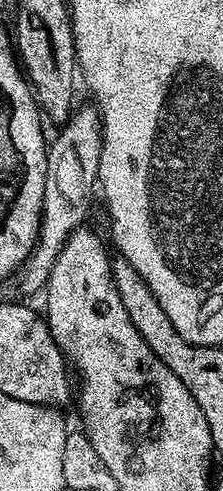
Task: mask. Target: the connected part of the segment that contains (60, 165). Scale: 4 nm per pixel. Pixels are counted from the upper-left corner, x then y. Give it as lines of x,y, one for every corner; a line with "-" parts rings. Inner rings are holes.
90,104
90,106
79,105
75,113
70,115
70,119
61,127
62,134
58,134
49,143
46,151
46,179
44,180
44,204
42,205
42,226
38,230
38,242
34,245
34,251
26,257
26,262
16,272
16,279
18,278
18,290
22,294
34,294
45,287
48,276
52,272
52,264
56,264
56,256
60,256
60,248
68,240
68,236
79,226
87,221
86,213
90,210
90,201
93,200
94,194
96,198
96,187
98,186
98,169
100,168
100,152
102,151
102,115
98,113
97,105

